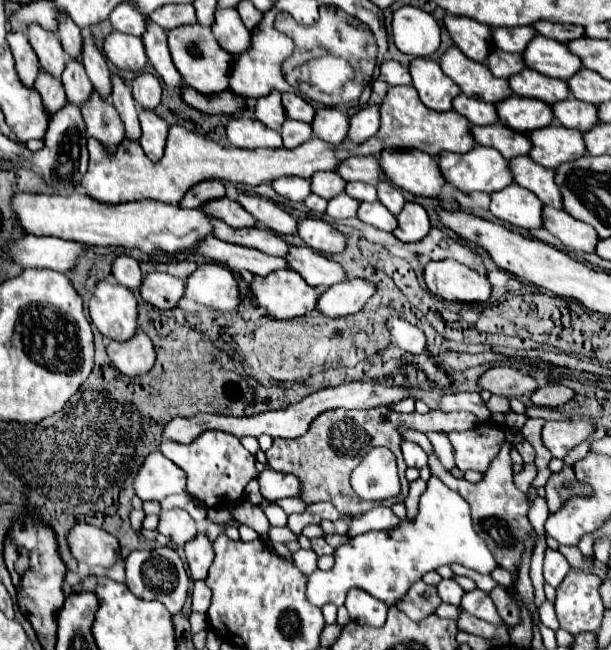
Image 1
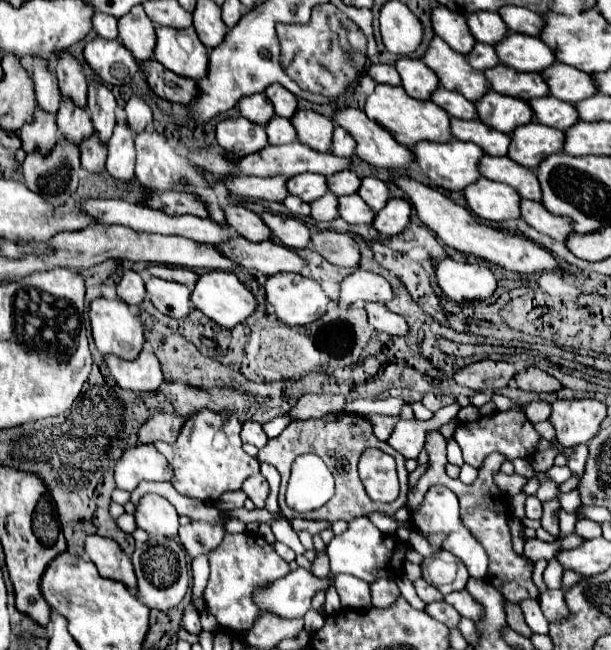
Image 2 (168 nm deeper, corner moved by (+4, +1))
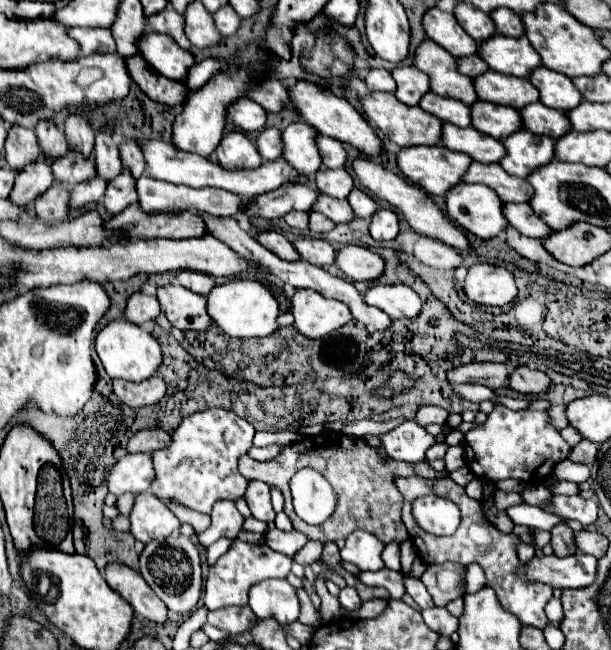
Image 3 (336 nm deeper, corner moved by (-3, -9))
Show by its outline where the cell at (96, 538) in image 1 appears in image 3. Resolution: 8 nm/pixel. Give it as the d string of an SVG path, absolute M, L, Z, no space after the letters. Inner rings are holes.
M110 562L104 568L104 578L112 590L116 590L136 612L138 618L148 618L152 622L168 620L168 608L154 596L140 572L126 564Z

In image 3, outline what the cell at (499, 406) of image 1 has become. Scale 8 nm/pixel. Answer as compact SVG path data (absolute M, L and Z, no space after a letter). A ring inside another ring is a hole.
M406 420L398 428L384 434L380 440L386 454L402 462L424 462L426 450L436 444L436 438L414 420Z

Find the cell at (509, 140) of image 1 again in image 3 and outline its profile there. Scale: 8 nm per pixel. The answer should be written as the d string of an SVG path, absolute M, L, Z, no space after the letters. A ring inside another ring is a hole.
M454 124L442 126L442 144L450 150L470 154L476 162L494 164L506 156L506 148L500 140L478 132L476 128L458 128Z

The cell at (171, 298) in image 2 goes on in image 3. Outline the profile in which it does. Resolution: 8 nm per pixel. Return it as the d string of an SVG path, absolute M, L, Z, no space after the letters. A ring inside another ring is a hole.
M168 284L158 288L158 302L174 328L206 330L210 316L206 314L206 298L182 286Z

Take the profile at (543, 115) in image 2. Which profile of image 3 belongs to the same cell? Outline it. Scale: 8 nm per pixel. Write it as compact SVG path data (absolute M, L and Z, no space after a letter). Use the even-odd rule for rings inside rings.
M540 102L528 104L520 110L520 116L524 120L524 128L534 134L546 134L558 140L560 136L568 134L572 130L572 124L564 110L552 110Z

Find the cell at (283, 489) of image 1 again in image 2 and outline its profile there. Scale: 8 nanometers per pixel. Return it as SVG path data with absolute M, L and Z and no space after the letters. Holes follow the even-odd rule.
M255 474L255 476L245 480L243 492L253 500L255 508L263 508L265 506L265 498L269 494L269 484L267 484L267 480L261 474Z

